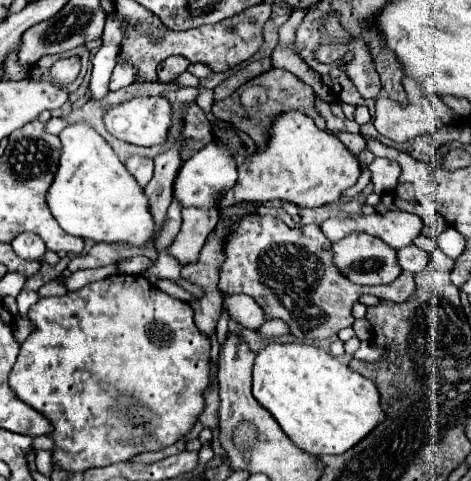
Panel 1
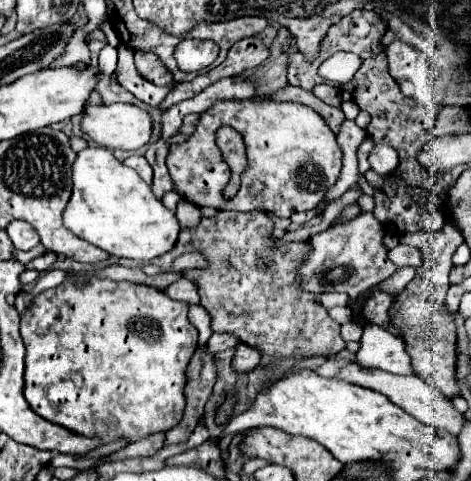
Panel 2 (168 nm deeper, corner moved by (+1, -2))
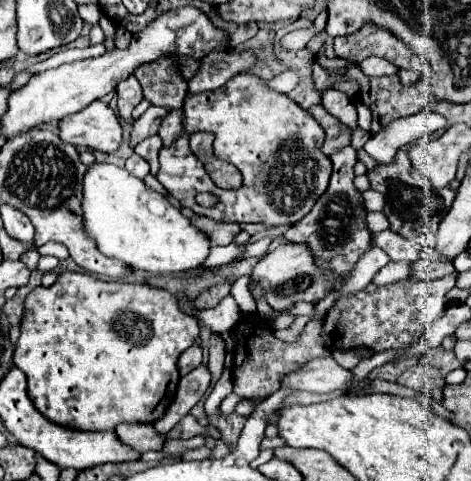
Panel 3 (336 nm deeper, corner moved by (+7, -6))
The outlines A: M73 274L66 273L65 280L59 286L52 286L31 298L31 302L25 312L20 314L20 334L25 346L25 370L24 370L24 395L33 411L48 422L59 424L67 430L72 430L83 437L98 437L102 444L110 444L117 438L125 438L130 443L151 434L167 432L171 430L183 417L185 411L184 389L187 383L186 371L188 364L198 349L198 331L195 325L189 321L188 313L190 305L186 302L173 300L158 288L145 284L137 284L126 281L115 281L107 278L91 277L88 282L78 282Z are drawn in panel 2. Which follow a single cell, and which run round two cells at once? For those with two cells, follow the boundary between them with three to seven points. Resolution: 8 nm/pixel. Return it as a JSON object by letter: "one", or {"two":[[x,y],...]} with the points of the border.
{"A":"one"}

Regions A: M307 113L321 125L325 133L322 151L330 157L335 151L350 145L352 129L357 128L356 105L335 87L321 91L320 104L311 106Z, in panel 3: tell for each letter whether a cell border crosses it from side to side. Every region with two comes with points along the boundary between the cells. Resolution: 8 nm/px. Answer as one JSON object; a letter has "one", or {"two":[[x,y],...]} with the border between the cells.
{"A":{"two":[[319,104],[342,123],[352,128]]}}

